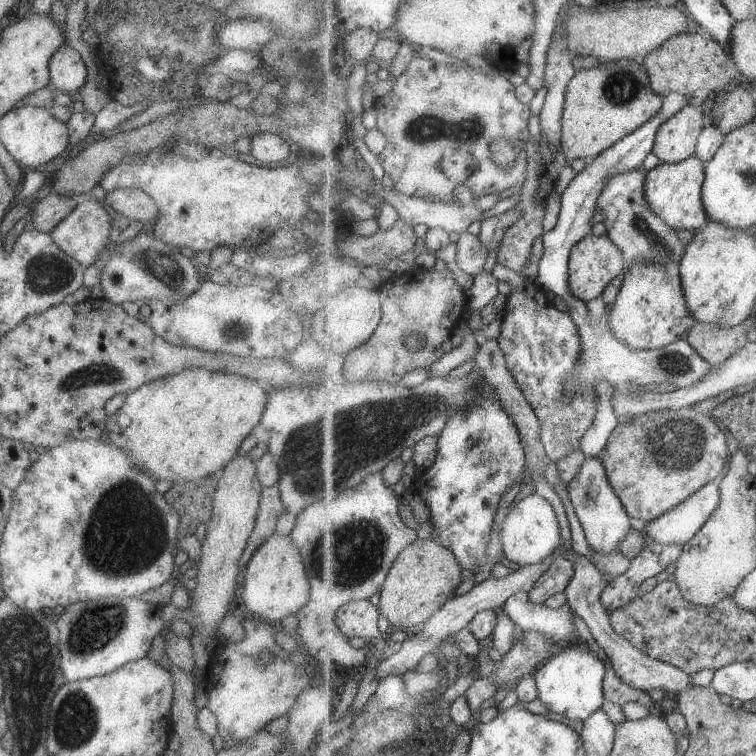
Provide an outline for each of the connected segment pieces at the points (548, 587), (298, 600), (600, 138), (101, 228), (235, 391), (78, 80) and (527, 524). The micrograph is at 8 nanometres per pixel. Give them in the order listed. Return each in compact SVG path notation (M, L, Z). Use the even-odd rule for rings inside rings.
M566 557L555 560L551 569L545 572L544 576L538 581L536 588L528 593L528 599L537 605L544 605L543 603L550 596L565 591L574 580L576 573L577 566L572 560Z
M272 533L251 556L245 574L241 580L241 590L239 591L239 611L258 619L274 624L285 616L298 612L307 602L310 596L310 583L306 574L300 549L297 548L291 535L280 535Z
M641 60L602 62L597 68L582 69L572 79L567 92L567 105L563 118L563 150L570 164L583 158L590 161L614 146L628 135L635 133L651 121L664 108L667 97L658 94L653 87L648 67Z
M92 199L78 203L76 208L61 220L49 233L54 242L68 255L82 263L85 268L94 264L96 255L103 246L114 237L116 233L112 229L113 212L109 207Z
M188 369L180 374L157 378L152 382L143 384L139 389L128 393L124 404L119 408L118 412L107 418L105 433L107 434L110 443L121 448L138 469L151 475L156 482L159 480L170 480L170 482L173 483L178 481L190 482L214 475L216 470L226 466L230 460L238 454L240 445L244 438L252 432L252 429L258 424L258 422L262 421L261 414L265 409L264 405L266 404L266 401L267 392L255 380L249 379L248 377L234 373L219 373L206 369ZM120 414L126 414L126 416L130 418L130 424L128 424L128 426L118 425L116 418L118 418Z
M66 42L50 57L49 73L51 86L59 92L71 93L84 86L88 68L80 53Z
M537 492L522 499L506 517L501 537L510 562L528 566L545 561L562 548L564 533L567 530L553 502Z

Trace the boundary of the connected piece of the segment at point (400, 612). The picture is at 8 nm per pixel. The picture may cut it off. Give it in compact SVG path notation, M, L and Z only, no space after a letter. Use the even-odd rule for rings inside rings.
M434 536L418 539L400 555L385 582L380 601L383 616L390 622L391 629L412 630L442 610L454 598L460 582L462 565L455 551Z

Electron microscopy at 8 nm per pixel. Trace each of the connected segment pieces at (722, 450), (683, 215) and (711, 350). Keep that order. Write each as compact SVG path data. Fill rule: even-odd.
M684 407L648 413L633 418L628 424L619 422L599 457L607 466L612 486L623 499L631 517L649 523L662 517L675 506L682 505L699 490L724 474L729 466L731 448L728 446L730 446L728 436L716 424L716 418L712 414Z
M698 155L679 163L661 163L649 170L645 182L645 201L651 211L660 215L674 229L696 232L704 222L711 220L704 200L707 182L707 164Z
M698 322L688 339L704 358L717 367L748 346L748 331L749 328L743 323L735 327L721 327Z

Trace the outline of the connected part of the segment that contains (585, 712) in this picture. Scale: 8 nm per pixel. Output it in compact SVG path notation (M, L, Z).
M587 643L566 647L553 659L542 664L536 672L541 700L551 711L564 714L574 720L588 720L605 705L604 680L606 680L604 660L590 649Z

